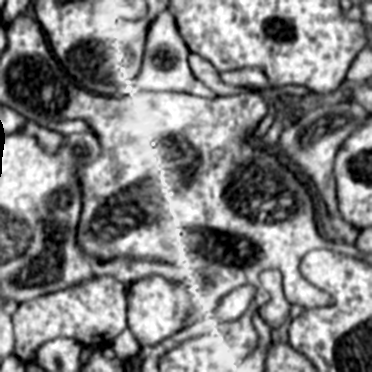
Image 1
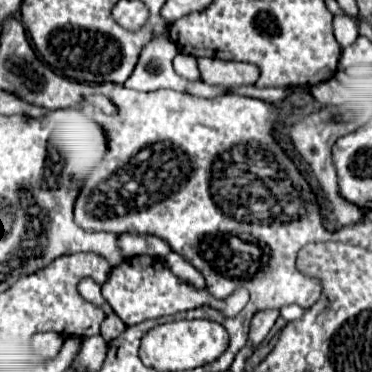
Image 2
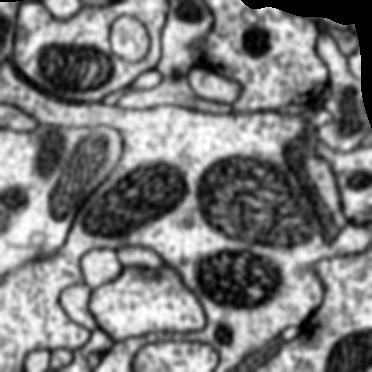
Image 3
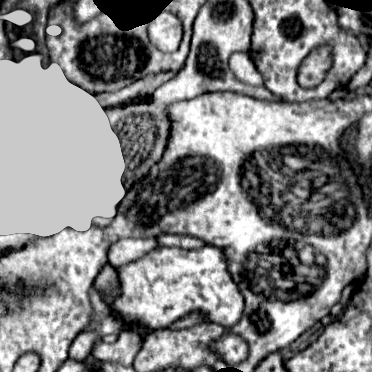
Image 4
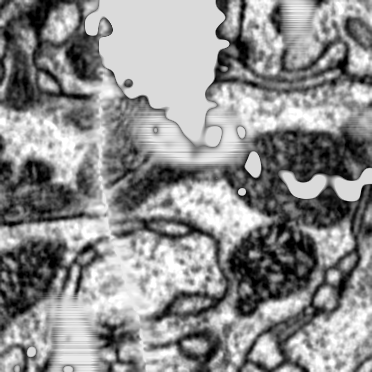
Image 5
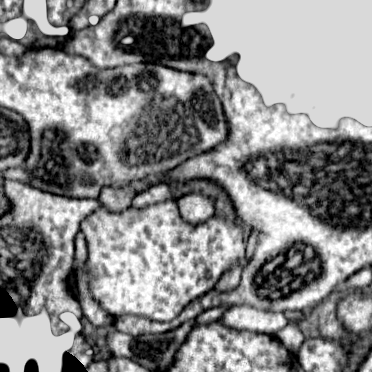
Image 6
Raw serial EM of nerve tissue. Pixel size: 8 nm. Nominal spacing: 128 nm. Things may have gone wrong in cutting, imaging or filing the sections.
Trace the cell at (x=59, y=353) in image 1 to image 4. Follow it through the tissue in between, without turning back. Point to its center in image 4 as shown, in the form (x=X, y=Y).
(x=82, y=348)

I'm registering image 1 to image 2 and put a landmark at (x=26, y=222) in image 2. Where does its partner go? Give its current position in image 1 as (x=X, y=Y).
(x=43, y=235)

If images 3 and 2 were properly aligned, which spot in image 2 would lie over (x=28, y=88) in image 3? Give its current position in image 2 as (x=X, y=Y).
(x=41, y=71)

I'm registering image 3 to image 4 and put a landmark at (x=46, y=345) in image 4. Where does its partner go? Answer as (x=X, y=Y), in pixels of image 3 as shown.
(x=12, y=355)

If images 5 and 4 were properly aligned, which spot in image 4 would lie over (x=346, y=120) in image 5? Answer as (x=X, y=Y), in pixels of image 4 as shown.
(x=364, y=131)

